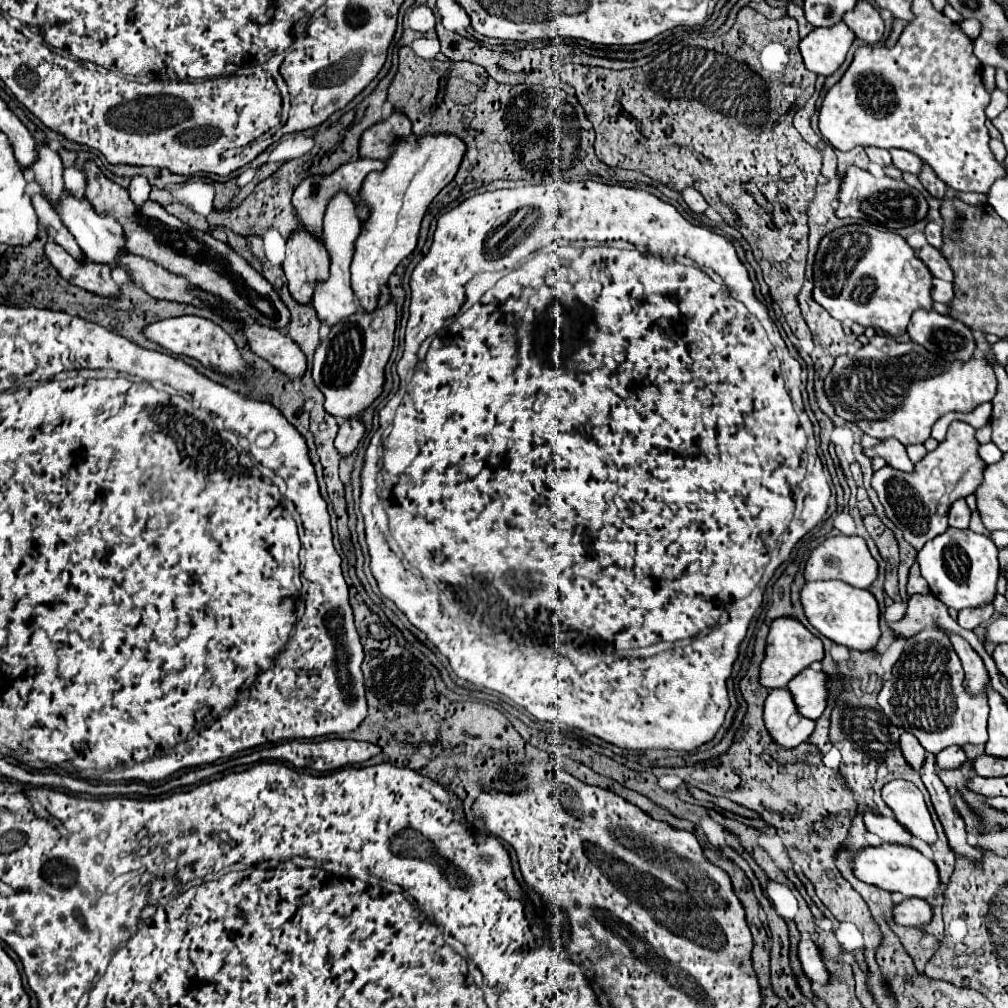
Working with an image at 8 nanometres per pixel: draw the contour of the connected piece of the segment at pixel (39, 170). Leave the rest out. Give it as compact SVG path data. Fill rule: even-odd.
M37 144L37 162L33 162L35 182L41 186L43 194L51 200L57 200L61 196L63 188L63 162L55 150L51 150L49 144Z

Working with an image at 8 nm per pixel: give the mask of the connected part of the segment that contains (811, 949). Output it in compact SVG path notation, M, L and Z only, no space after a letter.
M803 934L801 942L799 942L799 960L803 964L805 974L811 978L811 982L817 984L829 984L831 982L831 972L825 966L825 960L821 956L819 946Z

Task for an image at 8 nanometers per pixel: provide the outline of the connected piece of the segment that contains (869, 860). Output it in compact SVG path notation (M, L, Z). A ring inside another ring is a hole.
M883 844L877 848L873 848L873 846L865 848L857 856L853 870L855 870L857 878L861 878L867 884L881 886L889 892L901 892L903 896L909 896L909 898L911 896L923 898L923 900L937 898L937 892L943 886L935 862L925 858L919 850L909 848L909 846L901 846L901 844Z

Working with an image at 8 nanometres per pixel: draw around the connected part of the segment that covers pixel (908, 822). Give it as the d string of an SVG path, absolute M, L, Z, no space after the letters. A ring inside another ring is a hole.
M893 780L883 786L881 792L885 804L895 812L895 818L917 838L933 844L937 840L937 830L933 826L931 814L923 800L921 790L913 782Z

